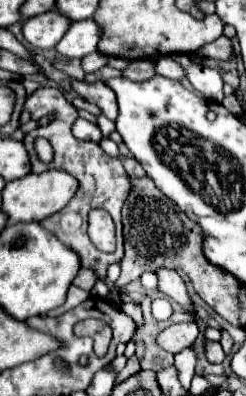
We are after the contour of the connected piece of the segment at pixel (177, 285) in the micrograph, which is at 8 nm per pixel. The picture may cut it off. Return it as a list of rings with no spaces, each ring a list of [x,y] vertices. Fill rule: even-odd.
[[[159,269],[159,271],[157,271],[157,277],[159,277],[157,289],[159,289],[165,297],[169,297],[169,299],[173,299],[173,301],[177,301],[177,303],[181,303],[181,305],[185,305],[185,307],[191,309],[191,301],[189,301],[185,283],[183,283],[183,279],[177,275],[177,271],[173,271],[173,269]]]

